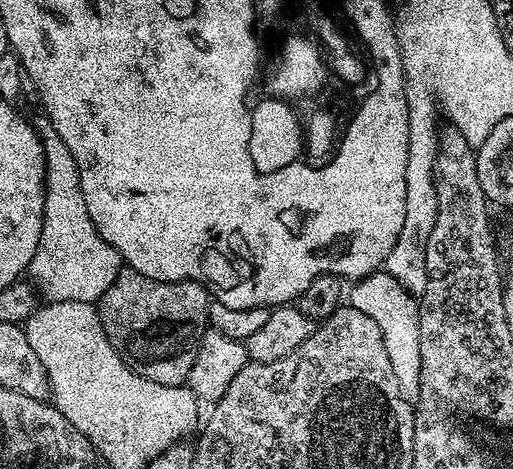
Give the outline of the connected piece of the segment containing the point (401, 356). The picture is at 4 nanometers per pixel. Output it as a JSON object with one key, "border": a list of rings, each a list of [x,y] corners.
{"border":[[[381,270],[355,281],[349,289],[348,302],[352,308],[361,310],[362,314],[369,315],[374,322],[379,323],[390,364],[399,380],[402,398],[413,406],[417,405],[423,393],[423,385],[420,383],[421,328],[417,297],[401,286],[392,275]]]}

